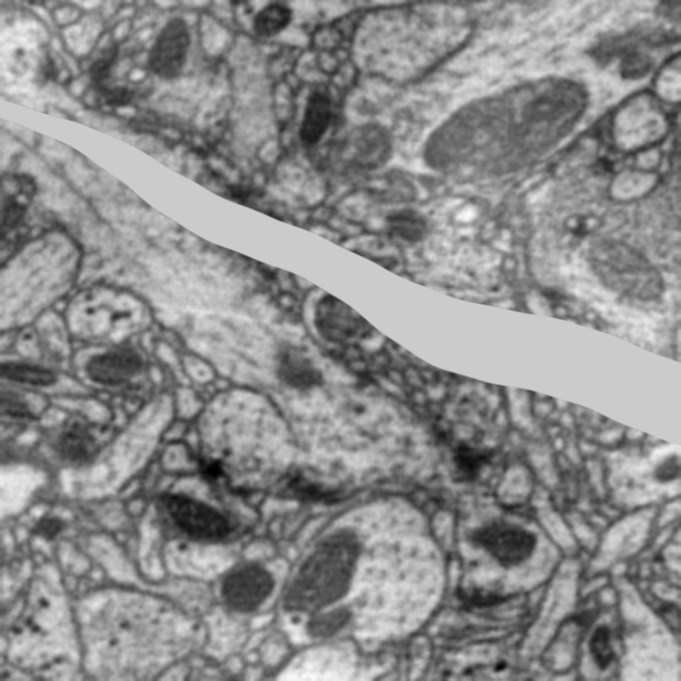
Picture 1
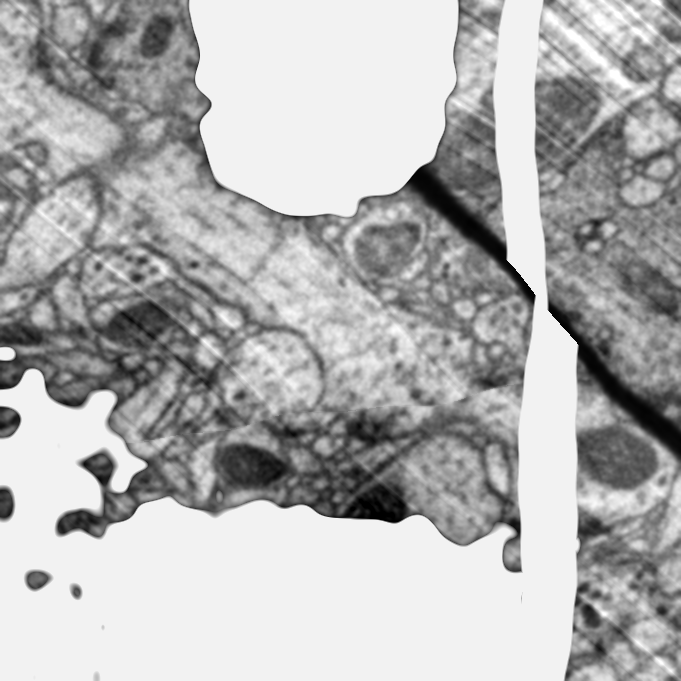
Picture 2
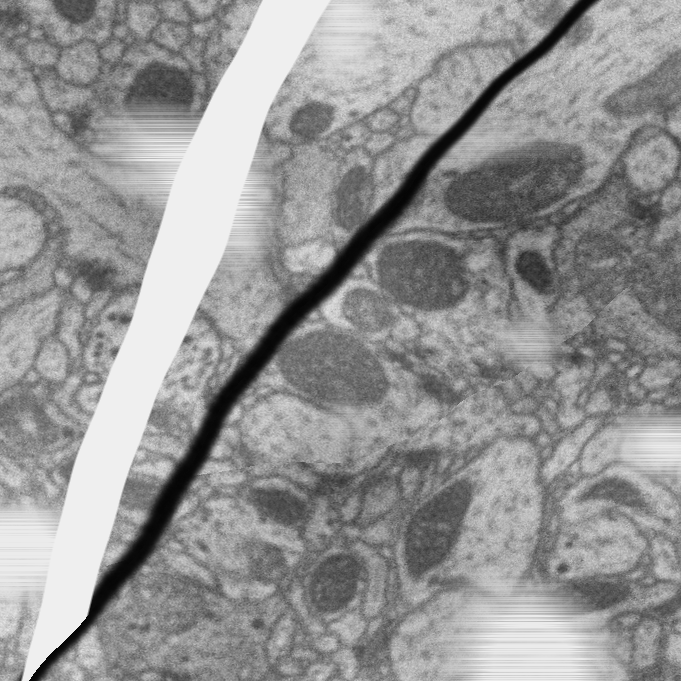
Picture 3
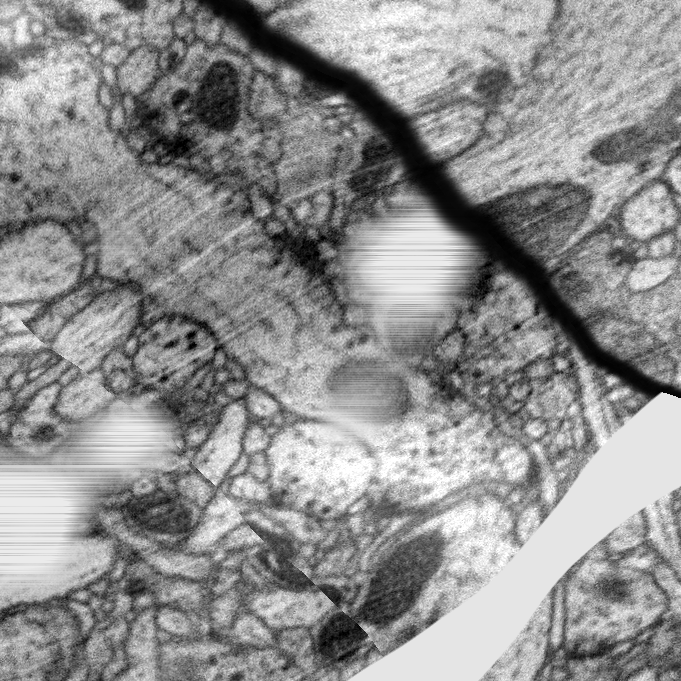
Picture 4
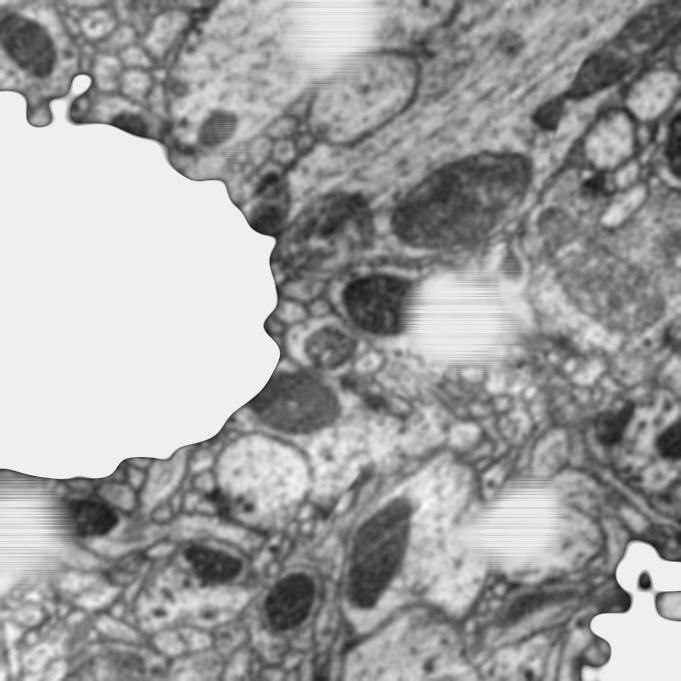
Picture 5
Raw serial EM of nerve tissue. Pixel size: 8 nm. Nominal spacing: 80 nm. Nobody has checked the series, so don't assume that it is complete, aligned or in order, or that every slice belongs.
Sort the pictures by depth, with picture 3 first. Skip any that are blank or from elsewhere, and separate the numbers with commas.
3, 5, 4, 1, 2

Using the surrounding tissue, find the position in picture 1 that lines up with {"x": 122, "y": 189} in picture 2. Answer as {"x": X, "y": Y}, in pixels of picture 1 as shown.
{"x": 111, "y": 232}

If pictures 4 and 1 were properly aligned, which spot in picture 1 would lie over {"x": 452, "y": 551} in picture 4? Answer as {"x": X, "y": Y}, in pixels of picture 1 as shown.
{"x": 375, "y": 536}

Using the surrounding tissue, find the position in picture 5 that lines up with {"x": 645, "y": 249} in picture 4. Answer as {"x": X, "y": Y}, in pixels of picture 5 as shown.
{"x": 614, "y": 184}

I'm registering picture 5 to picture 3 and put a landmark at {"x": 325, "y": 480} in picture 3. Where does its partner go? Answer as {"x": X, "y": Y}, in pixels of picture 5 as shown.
{"x": 253, "y": 534}

